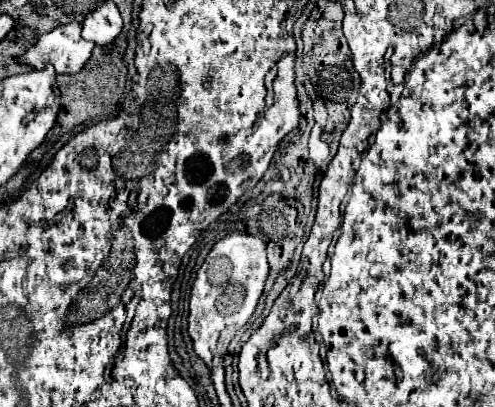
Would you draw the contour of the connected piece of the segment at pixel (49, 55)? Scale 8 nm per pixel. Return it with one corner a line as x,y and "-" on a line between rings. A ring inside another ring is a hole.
68,23
42,35
34,47
30,47
22,61
34,69
54,65
56,73
78,73
92,55
94,43
84,41
80,23

